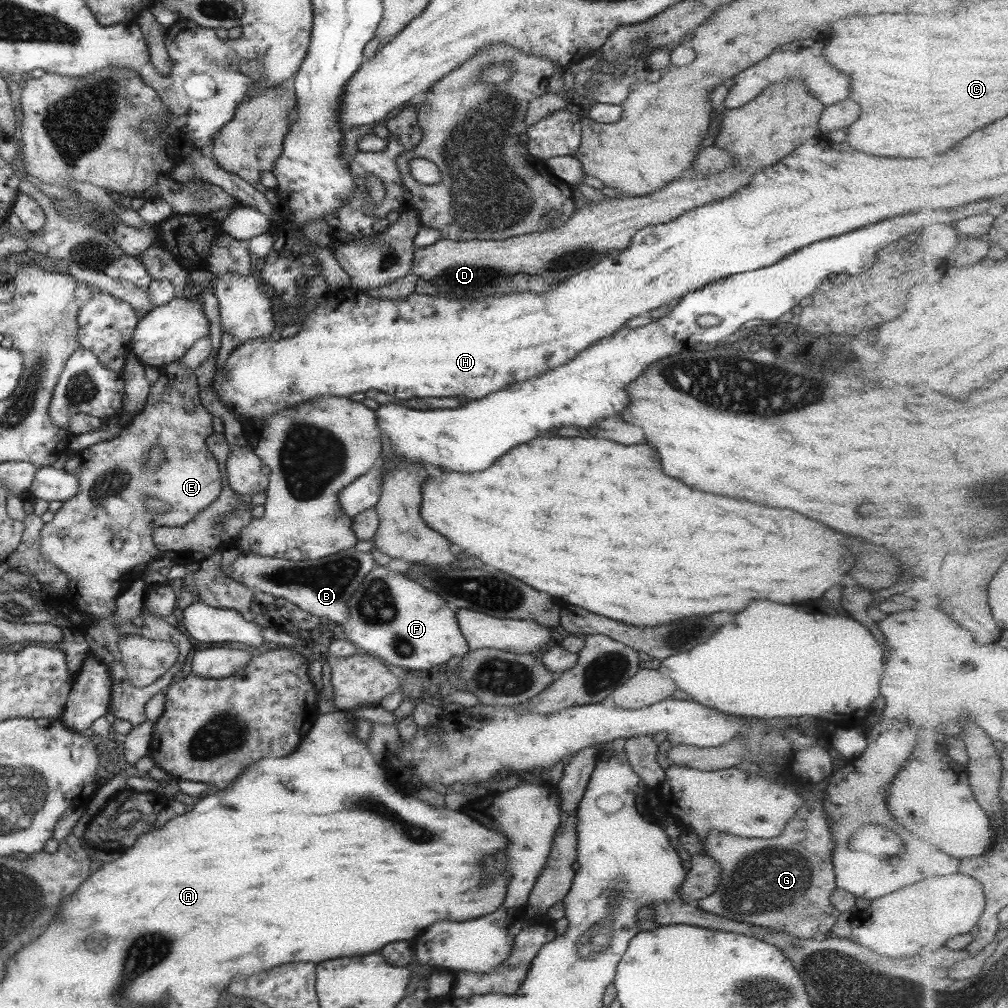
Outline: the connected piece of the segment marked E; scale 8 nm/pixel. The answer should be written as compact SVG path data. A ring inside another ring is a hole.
M179 359L159 370L156 383L150 384L145 406L131 419L127 428L121 429L115 438L95 442L78 454L70 455L63 470L77 478L79 490L75 496L63 501L52 519L41 527L39 554L42 560L67 576L66 593L71 598L73 609L96 620L110 616L118 596L134 580L143 578L146 565L158 558L158 550L151 541L153 528L183 526L219 496L225 479L206 444L207 437L213 432L212 416L199 403L195 373L182 368ZM151 446L161 446L162 464L146 470ZM147 498L163 500L167 511L160 516L149 513L145 507Z

